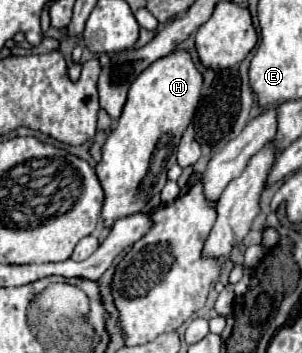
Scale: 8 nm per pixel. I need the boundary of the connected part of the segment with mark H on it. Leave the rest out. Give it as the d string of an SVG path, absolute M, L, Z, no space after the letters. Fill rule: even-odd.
M175 49L167 57L161 57L133 81L123 113L103 145L103 159L95 167L105 193L101 209L103 225L111 227L119 217L143 211L147 201L159 195L167 181L167 169L175 163L177 143L197 111L201 89L203 75L187 49ZM161 147L167 147L167 157L157 163L153 159Z

